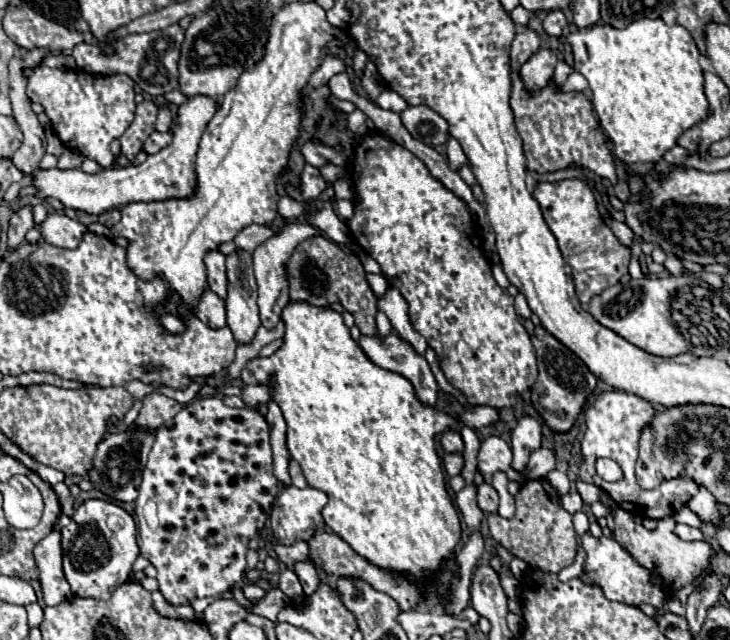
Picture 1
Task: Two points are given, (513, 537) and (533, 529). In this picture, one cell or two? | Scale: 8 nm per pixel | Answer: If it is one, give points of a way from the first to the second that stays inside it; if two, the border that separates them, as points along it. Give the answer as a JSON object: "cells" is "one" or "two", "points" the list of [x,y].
{"cells":"one","points":[[522,534]]}

